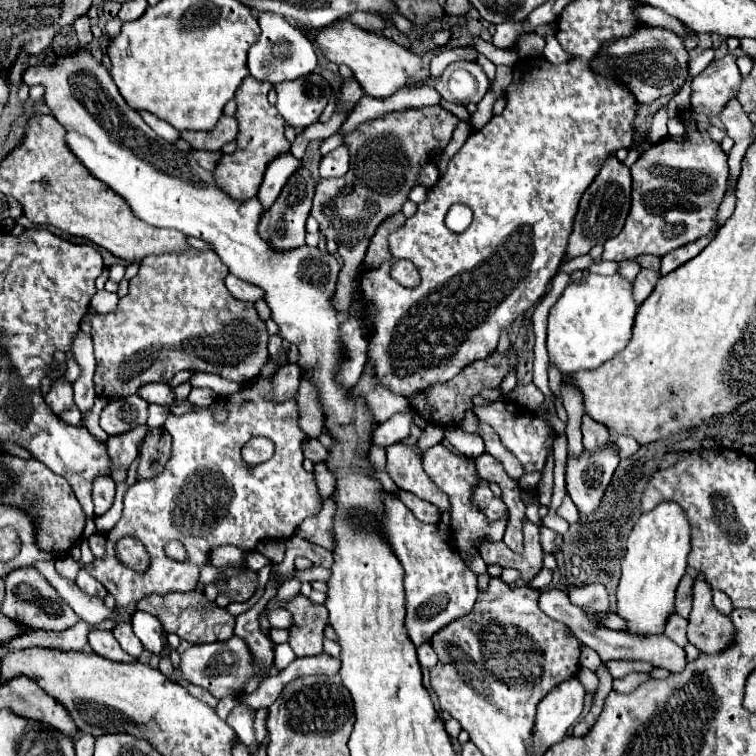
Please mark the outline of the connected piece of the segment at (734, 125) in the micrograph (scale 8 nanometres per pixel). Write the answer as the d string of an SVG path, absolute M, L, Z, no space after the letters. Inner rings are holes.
M737 99L729 101L729 107L725 111L721 111L721 121L725 125L727 135L735 141L735 145L733 145L733 149L729 153L729 185L727 187L731 187L739 179L743 155L745 155L747 147L751 145L753 123L749 121L749 115L743 113Z

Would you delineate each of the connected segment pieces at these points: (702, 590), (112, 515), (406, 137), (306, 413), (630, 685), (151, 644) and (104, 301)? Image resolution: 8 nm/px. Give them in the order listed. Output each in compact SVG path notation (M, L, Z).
M697 579L693 587L693 611L689 615L687 639L701 653L721 653L733 643L735 629L727 615L719 613L711 601L711 587Z
M139 455L130 465L126 481L116 485L116 494L112 507L107 513L96 517L95 523L97 525L97 534L105 535L110 531L114 525L119 521L123 509L123 496L133 483L137 481L137 467L139 464Z
M441 105L413 107L365 121L343 137L343 145L353 147L349 149L353 151L353 167L341 179L321 179L311 209L311 215L319 221L319 231L339 245L339 255L343 257L343 269L333 297L333 307L339 313L349 311L357 271L373 233L387 217L401 211L409 191L417 185L419 171L429 163L433 153L449 143L457 123L459 119Z
M301 379L301 387L297 391L297 411L303 433L319 437L323 433L323 411L317 399L317 389L307 379Z
M629 673L629 675L625 675L625 677L621 677L621 679L615 679L613 681L613 689L615 691L635 691L641 683L645 683L645 681L649 681L651 679L651 675L649 673Z
M143 611L133 613L133 633L141 639L141 643L145 645L147 651L151 651L155 655L161 655L161 651L165 649L163 627L149 613L143 613Z
M99 291L93 301L91 301L91 307L97 311L97 313L111 313L113 309L117 309L117 293L109 293L109 291Z

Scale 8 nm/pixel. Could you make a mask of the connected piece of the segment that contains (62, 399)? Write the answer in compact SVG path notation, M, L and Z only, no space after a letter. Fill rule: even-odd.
M65 377L55 379L55 381L51 383L49 393L45 395L45 403L51 407L51 411L53 411L55 415L63 413L67 407L73 405L73 385L71 385Z

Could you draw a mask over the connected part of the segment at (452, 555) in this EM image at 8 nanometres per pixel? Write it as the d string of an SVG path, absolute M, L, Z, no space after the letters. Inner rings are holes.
M385 493L383 503L387 515L377 521L383 535L387 535L395 555L405 567L405 595L407 595L407 631L415 647L431 641L431 637L447 627L457 617L465 617L477 599L477 575L461 559L453 533L445 523L425 525L397 501L395 495Z

